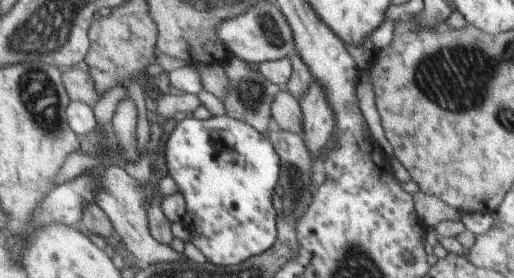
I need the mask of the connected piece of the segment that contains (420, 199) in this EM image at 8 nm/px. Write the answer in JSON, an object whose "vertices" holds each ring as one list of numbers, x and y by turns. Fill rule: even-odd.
{"vertices":[[423,191,413,192,410,196,413,197,413,205,419,219,425,223,427,229,445,220,460,222,463,213,440,198,425,194]]}

